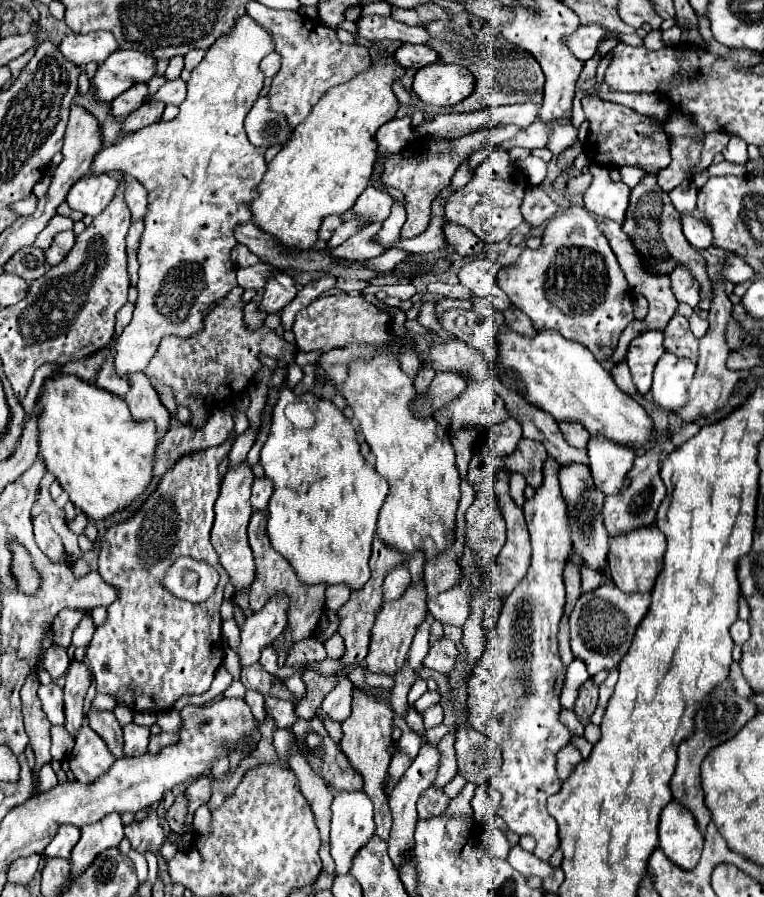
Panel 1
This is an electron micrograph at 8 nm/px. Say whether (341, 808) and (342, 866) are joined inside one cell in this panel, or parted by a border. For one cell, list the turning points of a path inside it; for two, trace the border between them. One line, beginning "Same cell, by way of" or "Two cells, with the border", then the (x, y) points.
Same cell, by way of (342, 837)

